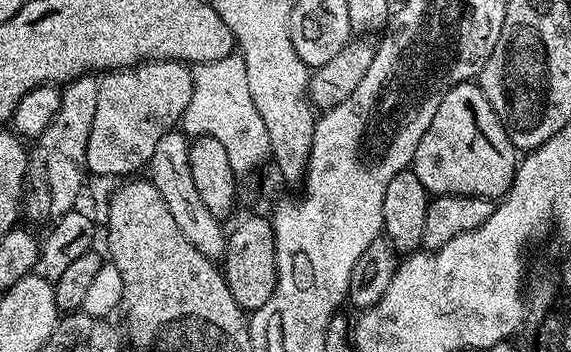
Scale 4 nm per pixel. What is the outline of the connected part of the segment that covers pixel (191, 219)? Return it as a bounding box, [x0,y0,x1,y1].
[146,128,228,260]

